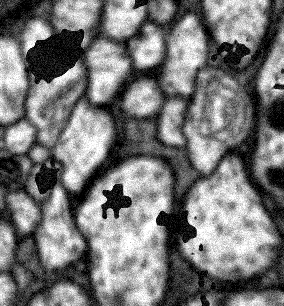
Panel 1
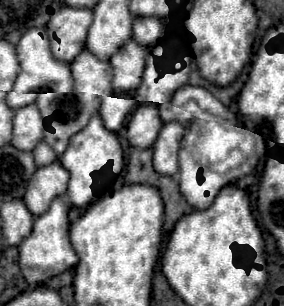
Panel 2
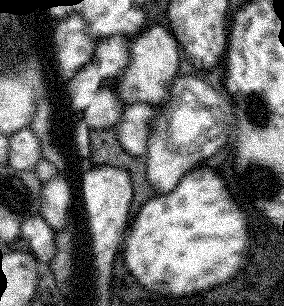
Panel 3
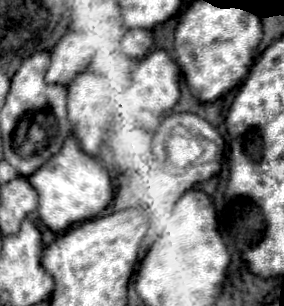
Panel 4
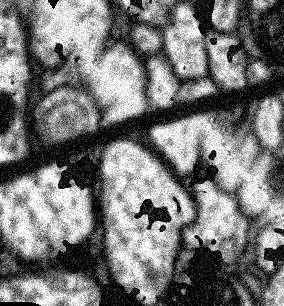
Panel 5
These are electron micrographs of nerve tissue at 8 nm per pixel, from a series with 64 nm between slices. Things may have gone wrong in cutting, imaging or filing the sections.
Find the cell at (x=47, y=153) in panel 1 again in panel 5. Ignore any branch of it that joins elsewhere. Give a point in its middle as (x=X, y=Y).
(x=248, y=151)

